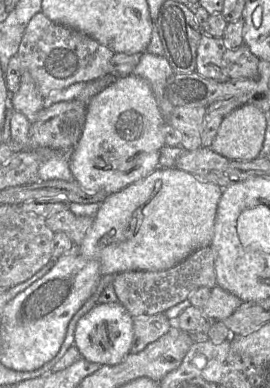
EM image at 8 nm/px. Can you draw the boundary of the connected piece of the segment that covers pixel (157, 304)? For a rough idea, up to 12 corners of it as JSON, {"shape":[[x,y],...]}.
{"shape":[[205,246],[161,271],[118,273],[134,318],[164,313],[217,285]]}

